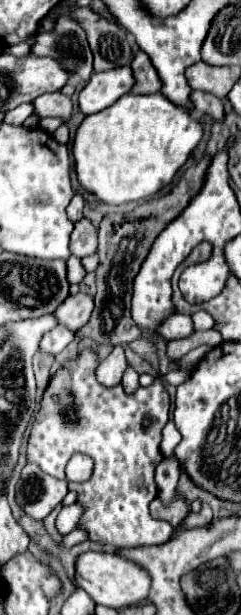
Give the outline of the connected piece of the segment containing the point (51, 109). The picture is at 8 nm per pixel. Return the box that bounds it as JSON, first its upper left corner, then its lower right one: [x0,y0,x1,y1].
[34,92,72,122]

